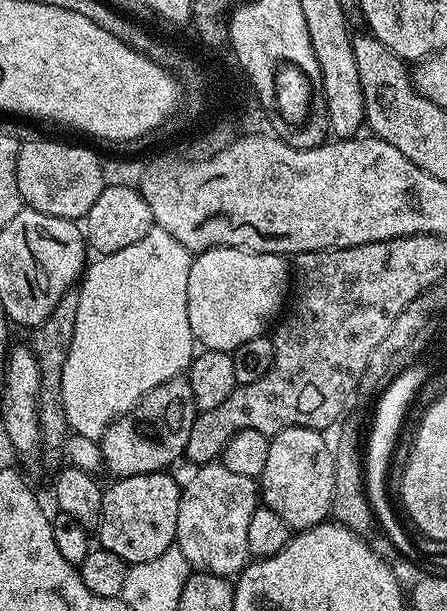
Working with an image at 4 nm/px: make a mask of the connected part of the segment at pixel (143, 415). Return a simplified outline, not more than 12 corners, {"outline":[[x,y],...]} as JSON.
{"outline":[[184,376],[155,387],[101,436],[118,478],[168,470],[197,405]]}

